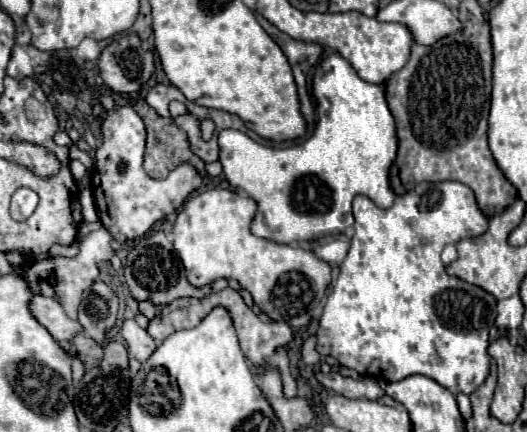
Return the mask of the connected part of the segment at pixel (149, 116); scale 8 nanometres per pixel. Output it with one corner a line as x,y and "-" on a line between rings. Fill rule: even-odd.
138,98
132,108
140,114
148,130
144,170
152,178
166,178
168,172
182,162
192,164
198,172
204,172
204,162
190,152
186,134
174,122
160,118
156,110
150,108
142,98

